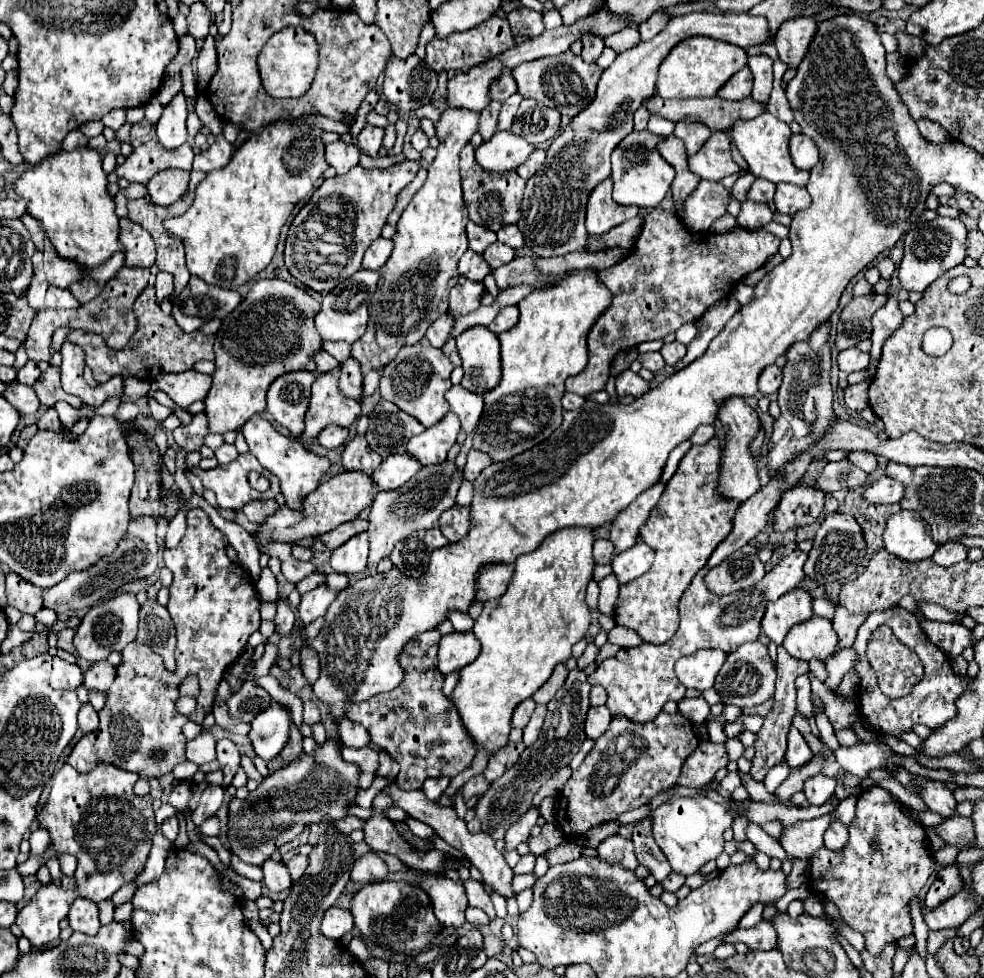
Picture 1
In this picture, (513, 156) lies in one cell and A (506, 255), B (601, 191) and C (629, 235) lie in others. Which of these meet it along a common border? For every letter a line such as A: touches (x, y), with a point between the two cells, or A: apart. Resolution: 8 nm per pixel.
A: apart
B: apart
C: apart

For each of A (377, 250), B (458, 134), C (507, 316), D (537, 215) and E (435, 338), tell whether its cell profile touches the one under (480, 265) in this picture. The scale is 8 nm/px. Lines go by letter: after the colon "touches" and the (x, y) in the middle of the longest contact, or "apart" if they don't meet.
A: apart
B: touches (458, 261)
C: apart
D: apart
E: apart

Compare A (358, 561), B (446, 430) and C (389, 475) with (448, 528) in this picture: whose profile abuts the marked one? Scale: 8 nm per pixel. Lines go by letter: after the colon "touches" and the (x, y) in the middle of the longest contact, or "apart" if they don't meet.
A: apart
B: apart
C: apart

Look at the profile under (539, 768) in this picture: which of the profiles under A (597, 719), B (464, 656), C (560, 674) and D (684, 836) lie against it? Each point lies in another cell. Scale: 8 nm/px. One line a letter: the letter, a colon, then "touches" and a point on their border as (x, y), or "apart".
A: touches (584, 722)
B: apart
C: touches (559, 689)
D: apart

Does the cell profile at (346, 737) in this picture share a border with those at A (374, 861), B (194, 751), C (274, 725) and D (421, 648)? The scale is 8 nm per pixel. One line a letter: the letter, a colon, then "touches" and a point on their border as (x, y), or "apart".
A: apart
B: apart
C: apart
D: touches (360, 725)

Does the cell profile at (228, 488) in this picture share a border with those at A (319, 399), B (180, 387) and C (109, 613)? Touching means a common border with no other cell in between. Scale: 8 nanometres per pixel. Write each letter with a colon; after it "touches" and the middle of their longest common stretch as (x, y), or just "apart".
A: apart
B: apart
C: apart

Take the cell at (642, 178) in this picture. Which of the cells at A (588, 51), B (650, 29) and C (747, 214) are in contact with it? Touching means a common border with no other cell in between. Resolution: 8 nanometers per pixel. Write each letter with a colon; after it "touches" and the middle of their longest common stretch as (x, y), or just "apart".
A: apart
B: apart
C: apart

